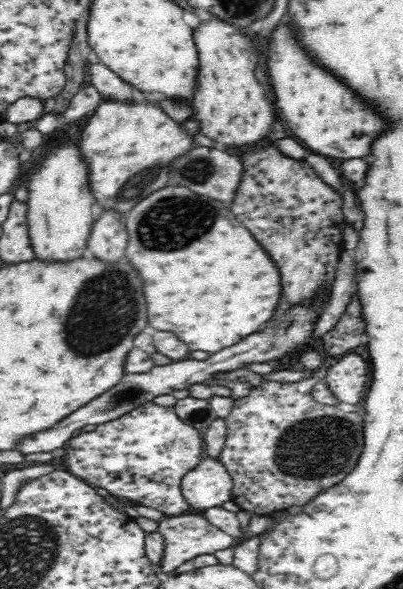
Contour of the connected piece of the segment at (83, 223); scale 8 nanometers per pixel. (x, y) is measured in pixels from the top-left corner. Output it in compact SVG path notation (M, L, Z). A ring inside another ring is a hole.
M63 143L59 149L51 151L51 155L31 177L28 195L27 229L34 259L46 263L69 263L83 258L94 224L91 209L95 198L89 190L87 164L81 158L79 147Z

